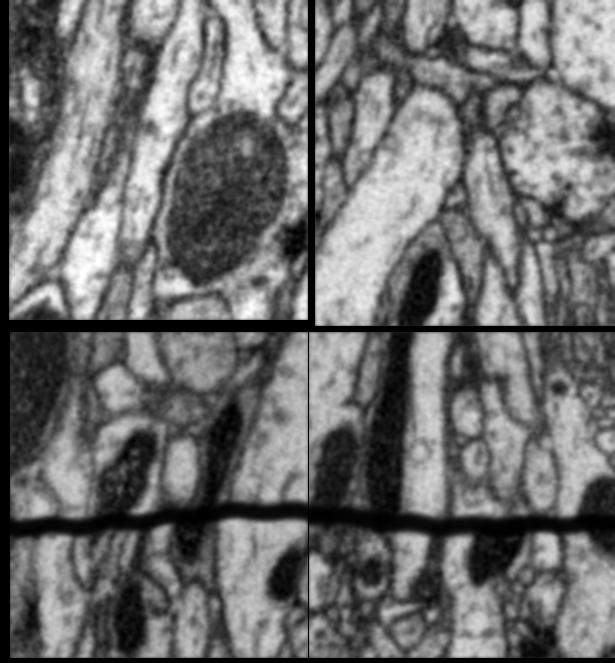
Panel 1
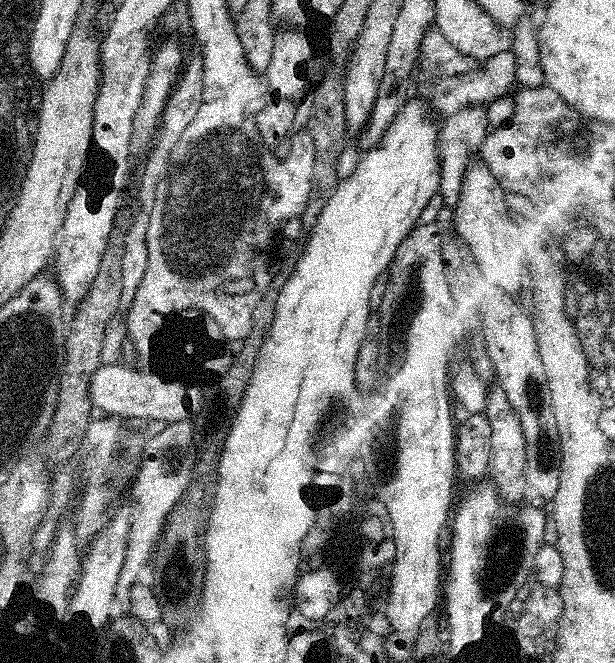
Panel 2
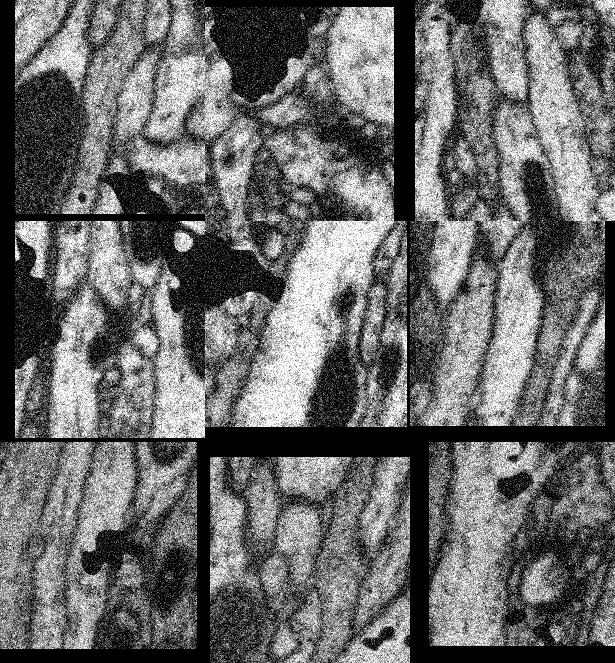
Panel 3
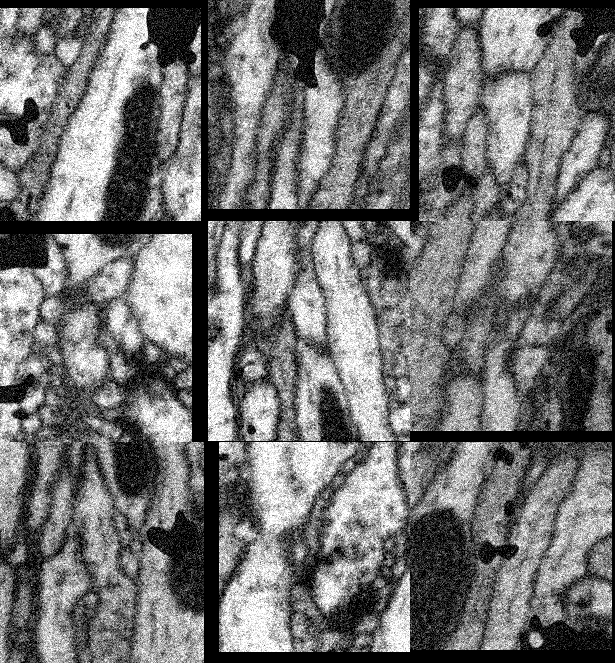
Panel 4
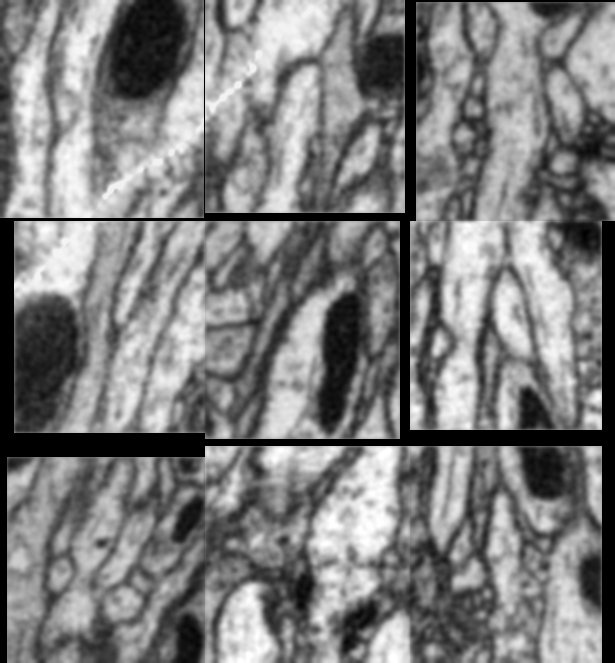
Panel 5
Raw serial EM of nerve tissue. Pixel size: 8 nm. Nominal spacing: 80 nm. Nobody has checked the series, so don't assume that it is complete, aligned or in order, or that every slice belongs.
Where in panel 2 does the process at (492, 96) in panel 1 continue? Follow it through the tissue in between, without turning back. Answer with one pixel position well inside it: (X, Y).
(462, 135)

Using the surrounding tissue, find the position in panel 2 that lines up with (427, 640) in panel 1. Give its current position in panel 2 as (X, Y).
(432, 659)

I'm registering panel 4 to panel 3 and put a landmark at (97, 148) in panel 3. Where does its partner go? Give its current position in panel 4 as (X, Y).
(488, 585)

